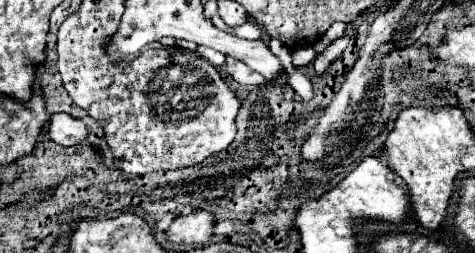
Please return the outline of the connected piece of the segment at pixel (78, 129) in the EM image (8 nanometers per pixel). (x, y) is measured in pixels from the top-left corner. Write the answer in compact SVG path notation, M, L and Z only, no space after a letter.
M55 114L49 120L49 138L61 146L77 146L89 136L89 128L83 120L69 114Z

